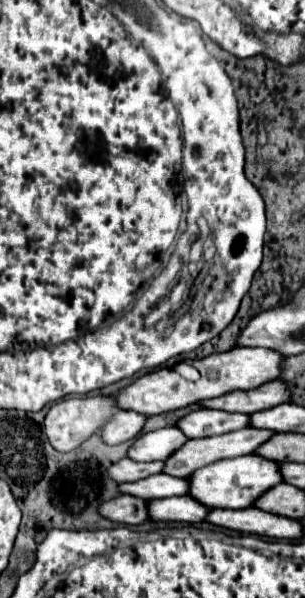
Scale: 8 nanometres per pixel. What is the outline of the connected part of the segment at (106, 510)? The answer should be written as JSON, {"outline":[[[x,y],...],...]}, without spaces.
{"outline":[[[119,495],[119,497],[103,503],[99,513],[111,521],[125,523],[125,525],[139,525],[149,519],[147,501],[131,497],[131,495]]]}

